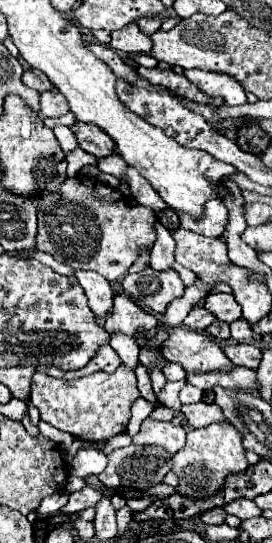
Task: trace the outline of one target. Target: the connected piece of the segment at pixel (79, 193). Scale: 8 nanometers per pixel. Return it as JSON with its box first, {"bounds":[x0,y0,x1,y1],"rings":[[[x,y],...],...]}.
{"bounds":[36,178,156,282],"rings":[[[68,178],[62,188],[60,202],[40,208],[38,212],[38,234],[36,234],[36,248],[40,252],[52,254],[58,262],[72,266],[74,270],[94,270],[102,274],[108,282],[122,278],[128,268],[140,258],[140,250],[150,252],[156,242],[156,214],[146,206],[132,206],[124,200],[124,196],[106,184],[100,184],[96,178]]]}

